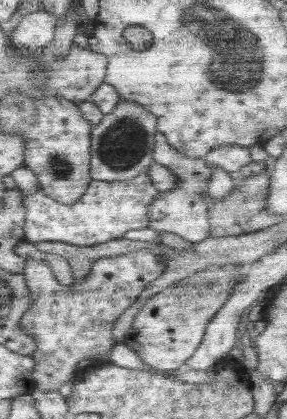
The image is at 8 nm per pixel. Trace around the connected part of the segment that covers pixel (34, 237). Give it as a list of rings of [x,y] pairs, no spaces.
[[[148,171],[127,181],[91,181],[86,194],[71,205],[53,201],[53,198],[41,191],[26,194],[23,200],[26,240],[33,244],[37,241],[47,241],[89,246],[123,237],[129,230],[147,227],[150,221],[148,206],[152,205],[160,194],[149,178]]]

